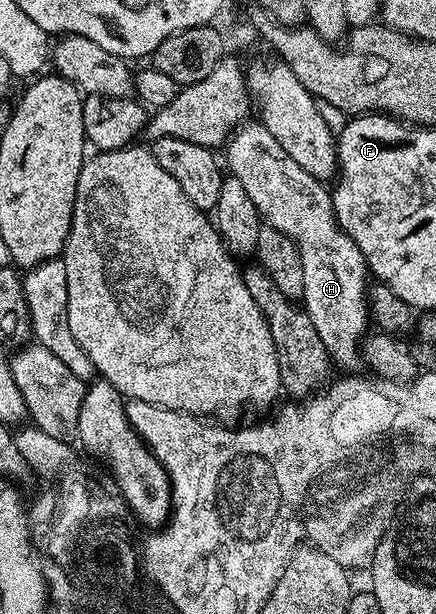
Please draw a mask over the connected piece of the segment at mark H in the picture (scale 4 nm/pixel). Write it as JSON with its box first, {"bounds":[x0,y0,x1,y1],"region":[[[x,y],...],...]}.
{"bounds":[226,123,370,371],"region":[[[245,123],[228,138],[226,142],[226,150],[228,149],[228,165],[226,161],[226,169],[231,176],[242,179],[242,187],[250,194],[250,199],[254,199],[254,207],[258,207],[260,212],[260,220],[267,228],[282,231],[290,239],[294,239],[294,243],[300,252],[302,259],[302,287],[304,295],[302,298],[302,308],[310,315],[310,323],[314,323],[314,331],[318,331],[318,339],[322,339],[322,343],[326,347],[329,357],[337,366],[340,365],[344,371],[356,371],[362,365],[362,342],[370,329],[370,314],[368,312],[368,290],[370,288],[370,274],[368,266],[364,263],[362,251],[354,243],[354,239],[350,239],[350,235],[346,235],[344,230],[340,228],[336,222],[336,212],[332,206],[331,192],[326,188],[323,180],[311,177],[306,171],[302,171],[302,167],[298,167],[298,163],[294,163],[294,159],[290,159],[290,155],[286,155],[286,151],[282,151],[282,143],[278,143],[278,139],[274,139],[274,135],[270,135],[270,131],[266,131],[266,127],[259,123]]]}

